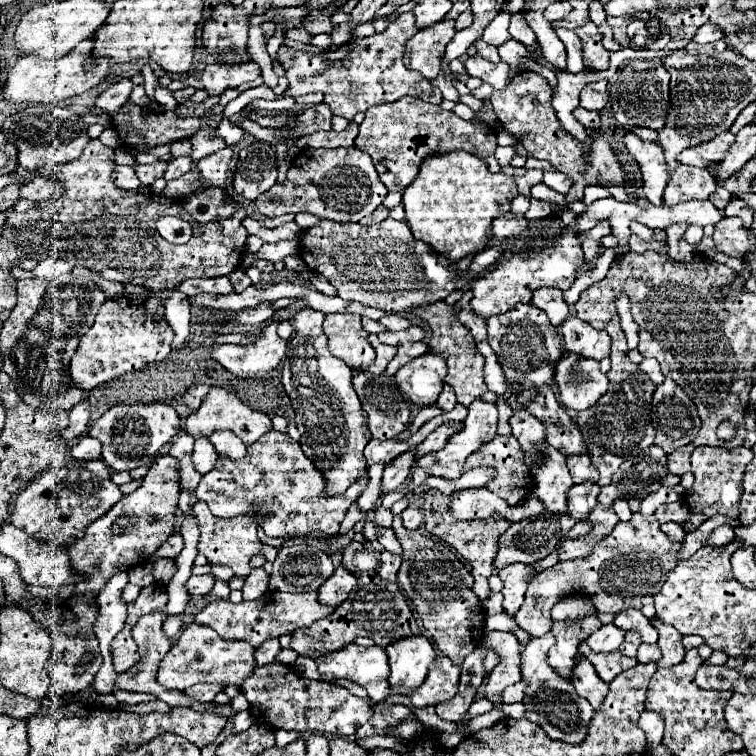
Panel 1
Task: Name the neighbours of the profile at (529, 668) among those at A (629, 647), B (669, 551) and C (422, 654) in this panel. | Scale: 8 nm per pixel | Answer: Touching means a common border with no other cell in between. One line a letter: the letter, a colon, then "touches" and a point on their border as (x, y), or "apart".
A: apart
B: touches (543, 635)
C: apart

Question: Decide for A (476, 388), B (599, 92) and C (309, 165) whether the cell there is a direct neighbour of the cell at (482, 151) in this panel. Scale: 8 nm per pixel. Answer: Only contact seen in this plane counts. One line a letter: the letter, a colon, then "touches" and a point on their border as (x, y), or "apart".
A: apart
B: apart
C: touches (373, 166)

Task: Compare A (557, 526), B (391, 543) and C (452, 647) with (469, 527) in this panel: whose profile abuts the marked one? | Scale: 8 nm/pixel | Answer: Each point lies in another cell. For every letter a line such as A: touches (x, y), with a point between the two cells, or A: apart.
A: touches (497, 547)
B: apart
C: touches (473, 583)

